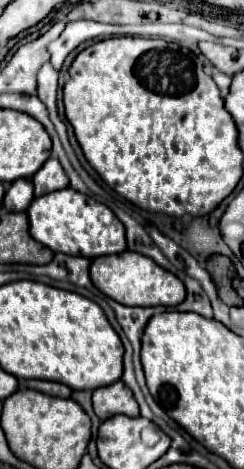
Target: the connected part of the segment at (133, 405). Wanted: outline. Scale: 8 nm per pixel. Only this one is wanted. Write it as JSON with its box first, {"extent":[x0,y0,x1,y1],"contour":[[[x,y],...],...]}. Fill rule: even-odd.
{"extent":[92,380,140,420],"contour":[[[122,380],[94,390],[92,402],[94,402],[94,412],[100,420],[106,420],[114,414],[126,414],[126,416],[140,414],[134,394],[130,392],[130,388],[126,388],[126,384]]]}

